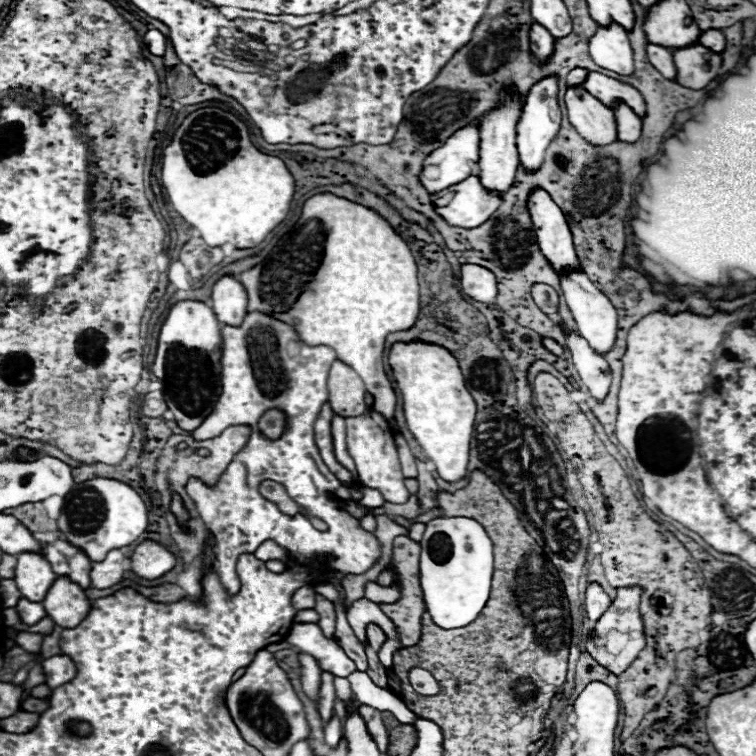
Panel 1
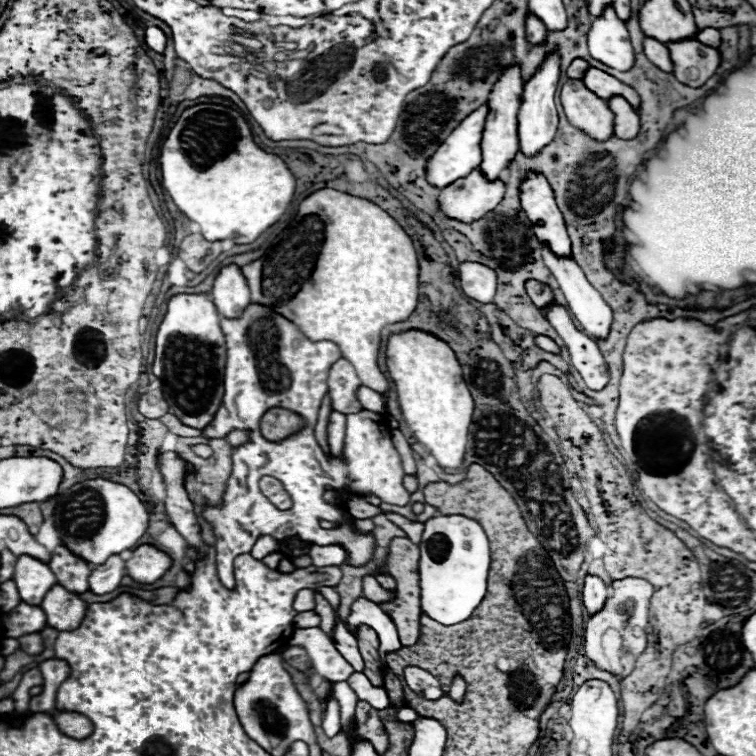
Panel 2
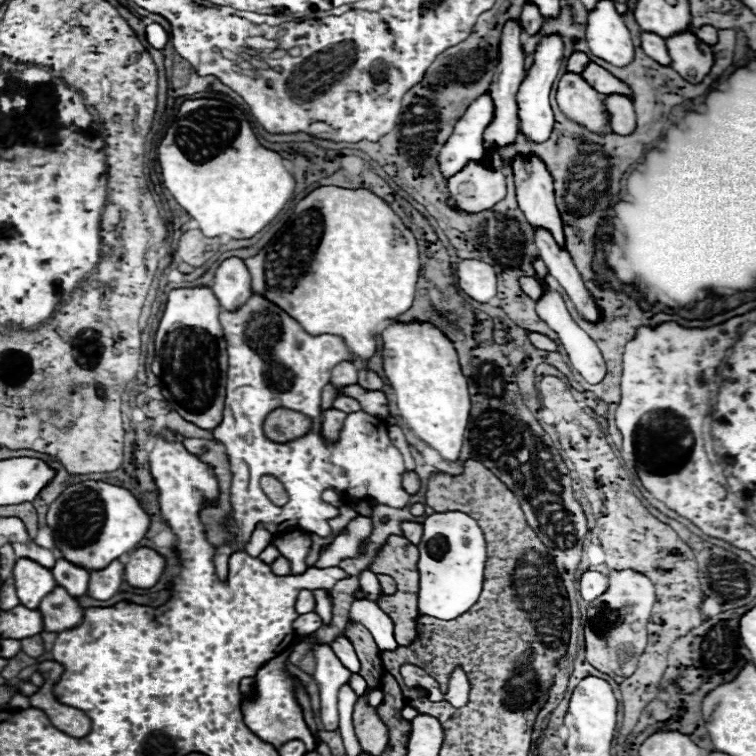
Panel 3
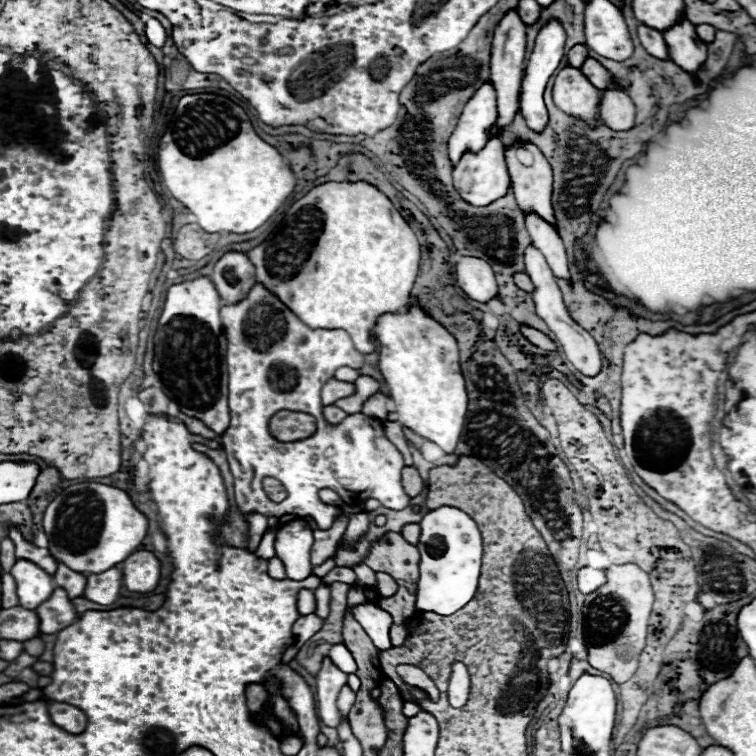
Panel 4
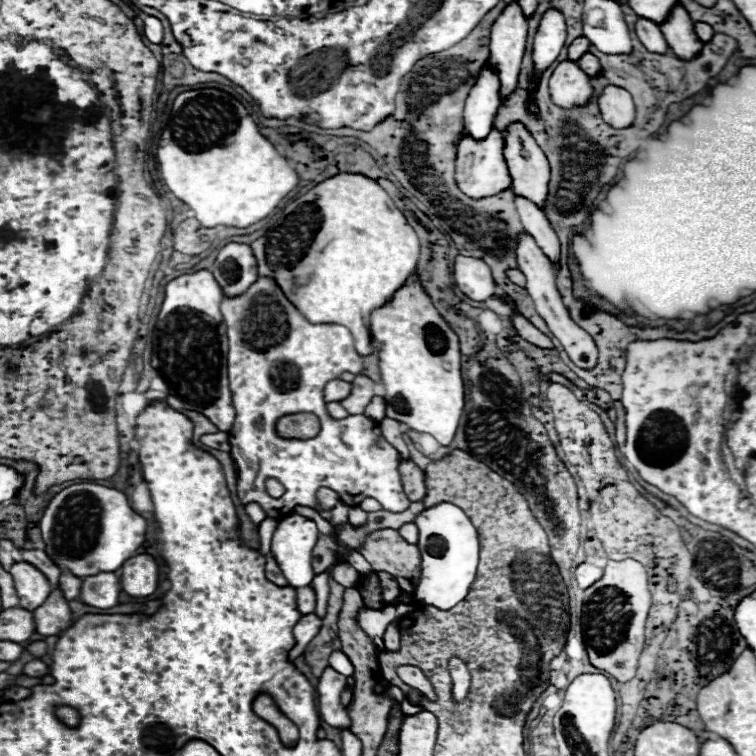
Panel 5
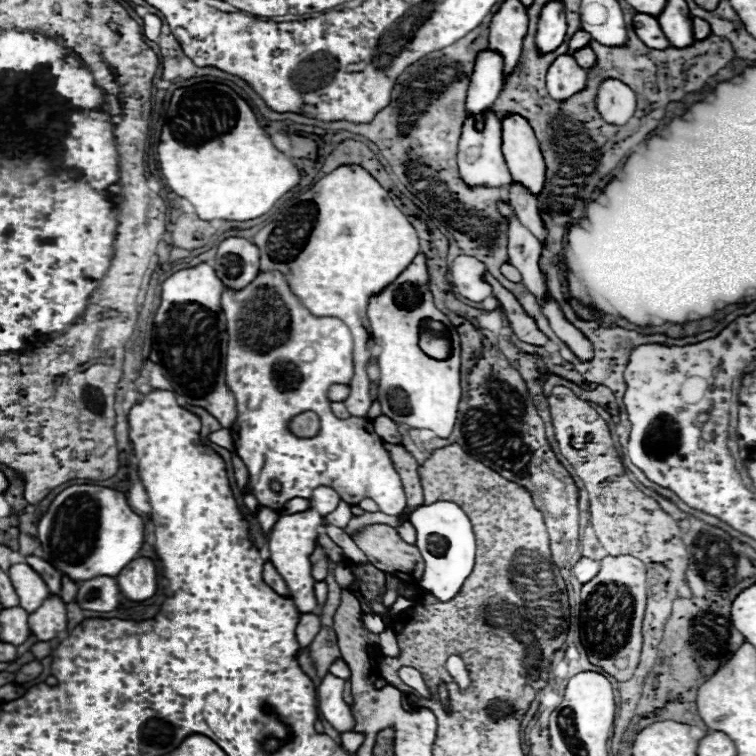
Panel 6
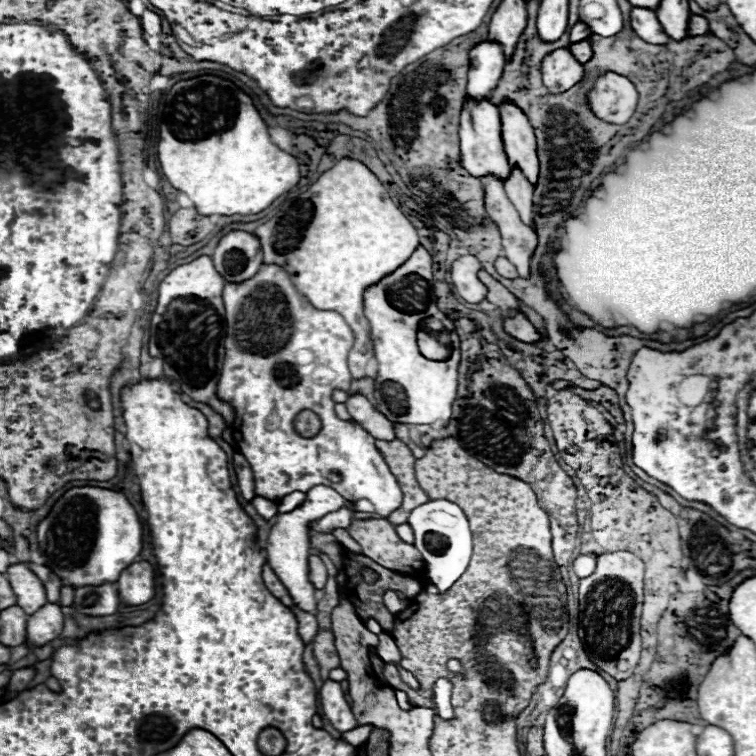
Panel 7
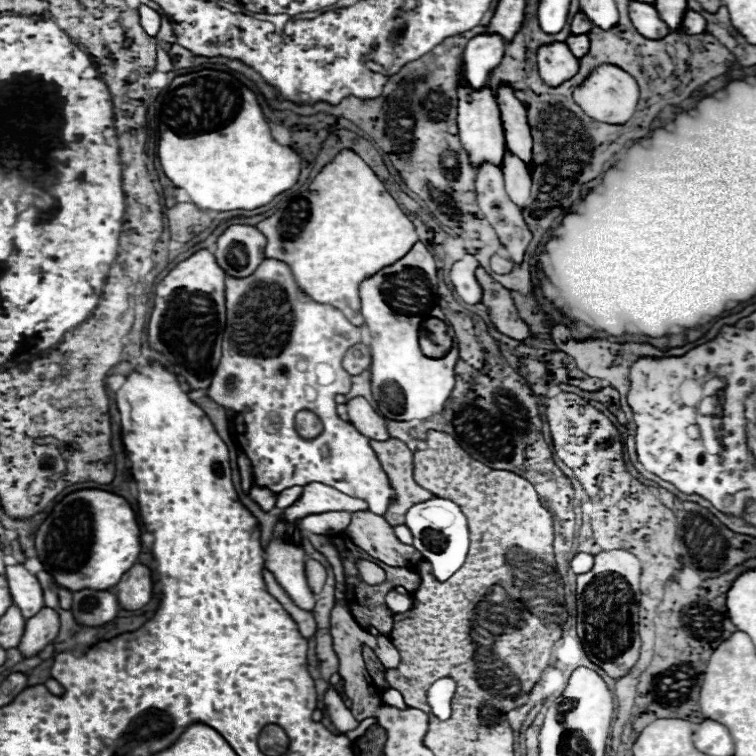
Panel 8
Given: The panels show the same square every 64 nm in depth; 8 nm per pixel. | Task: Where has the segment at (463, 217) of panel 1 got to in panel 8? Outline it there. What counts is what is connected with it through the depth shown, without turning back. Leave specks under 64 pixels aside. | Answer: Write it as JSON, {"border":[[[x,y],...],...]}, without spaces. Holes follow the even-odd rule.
{"border":[[[468,82],[458,86],[458,118],[456,120],[458,120],[458,136],[460,136],[462,148],[468,152],[472,166],[476,168],[476,164],[482,160],[488,160],[494,166],[500,166],[504,156],[504,128],[502,128],[496,98],[488,84],[480,90],[472,90]]]}

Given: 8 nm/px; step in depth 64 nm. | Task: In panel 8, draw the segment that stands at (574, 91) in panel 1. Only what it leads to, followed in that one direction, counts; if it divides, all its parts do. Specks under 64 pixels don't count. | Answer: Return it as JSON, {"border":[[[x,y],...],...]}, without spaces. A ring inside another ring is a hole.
{"border":[[[552,42],[540,46],[536,60],[540,78],[548,86],[558,86],[578,72],[578,58],[570,52],[566,42]]]}

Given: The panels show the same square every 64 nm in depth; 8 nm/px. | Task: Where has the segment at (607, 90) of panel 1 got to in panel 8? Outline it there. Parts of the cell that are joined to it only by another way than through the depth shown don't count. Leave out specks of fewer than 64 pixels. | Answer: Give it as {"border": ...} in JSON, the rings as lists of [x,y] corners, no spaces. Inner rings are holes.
{"border":[[[570,34],[566,38],[566,44],[568,48],[572,50],[572,54],[576,58],[582,58],[586,52],[588,52],[588,46],[590,46],[590,40],[588,40],[588,34]]]}

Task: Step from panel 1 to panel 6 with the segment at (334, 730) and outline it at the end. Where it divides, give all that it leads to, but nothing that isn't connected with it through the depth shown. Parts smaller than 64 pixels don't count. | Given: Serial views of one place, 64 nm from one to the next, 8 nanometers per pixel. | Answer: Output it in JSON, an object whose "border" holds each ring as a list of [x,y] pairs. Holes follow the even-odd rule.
{"border":[[[326,674],[322,678],[322,684],[318,686],[318,710],[324,720],[328,720],[338,732],[348,732],[354,728],[354,718],[350,706],[342,698],[344,680],[336,678],[332,674]]]}

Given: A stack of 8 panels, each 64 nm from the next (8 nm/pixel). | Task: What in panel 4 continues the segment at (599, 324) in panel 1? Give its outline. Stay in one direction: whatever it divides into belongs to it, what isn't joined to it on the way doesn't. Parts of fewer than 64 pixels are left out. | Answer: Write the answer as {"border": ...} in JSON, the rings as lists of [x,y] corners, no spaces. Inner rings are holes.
{"border":[[[524,214],[524,224],[526,230],[532,236],[532,244],[544,254],[544,258],[548,260],[548,266],[552,268],[556,278],[570,278],[568,272],[568,258],[566,258],[566,250],[564,244],[556,232],[556,228],[548,222],[544,222],[544,218],[540,218],[538,214]]]}

